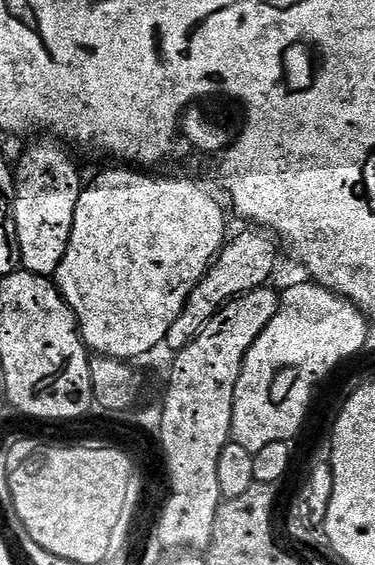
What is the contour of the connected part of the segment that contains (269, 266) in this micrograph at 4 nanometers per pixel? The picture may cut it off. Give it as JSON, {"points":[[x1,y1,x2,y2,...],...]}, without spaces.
{"points":[[249,231,253,232,241,232,234,240,232,237,226,243,210,266,209,273,189,295,179,318,175,318,171,330,165,335,164,347,170,348,170,353,176,354,191,346,191,342,199,338,201,331,211,322,211,318,215,318,219,309,230,304,236,296,242,296,256,288,266,287,270,283,269,279,277,268,278,241,268,231]]}

